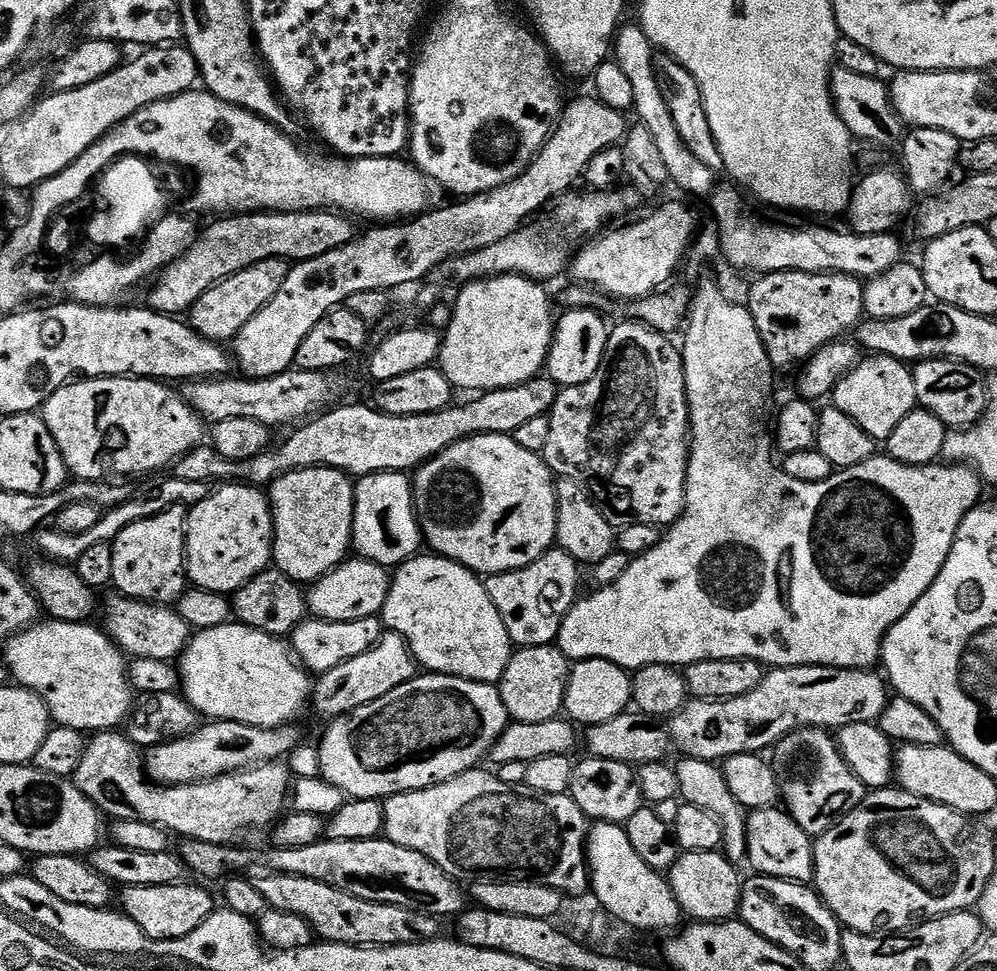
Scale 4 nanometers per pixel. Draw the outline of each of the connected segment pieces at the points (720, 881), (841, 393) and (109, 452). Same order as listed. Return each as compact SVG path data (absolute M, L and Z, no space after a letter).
M718 850L681 853L666 876L681 913L685 917L690 916L689 919L705 923L733 919L739 913L743 888L742 876L735 868L735 863Z
M869 355L836 383L830 393L830 404L858 422L858 426L862 426L862 430L866 430L872 440L886 442L898 422L902 422L906 414L918 407L912 368L905 361L889 356Z
M101 376L99 378L80 378L75 382L69 382L64 387L54 393L51 398L45 402L42 409L42 415L46 426L50 430L50 434L54 434L54 442L58 442L58 450L62 454L62 458L66 462L69 473L78 480L102 480L105 478L128 478L124 476L144 476L156 474L159 468L175 465L176 461L189 452L191 448L199 448L206 440L205 421L198 413L184 401L183 395L179 391L176 392L175 387L169 386L167 383L158 380L138 380L135 376Z

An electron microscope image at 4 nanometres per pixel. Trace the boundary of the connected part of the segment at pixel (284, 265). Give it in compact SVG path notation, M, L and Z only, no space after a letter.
M270 258L234 274L220 284L215 284L210 290L206 290L206 294L202 294L202 298L198 298L198 302L194 302L190 309L192 329L208 340L231 341L242 330L242 326L246 326L246 322L250 322L250 318L254 318L254 314L258 314L258 310L262 310L262 306L266 306L266 302L270 302L274 294L278 294L282 282L286 282L289 267L287 260Z

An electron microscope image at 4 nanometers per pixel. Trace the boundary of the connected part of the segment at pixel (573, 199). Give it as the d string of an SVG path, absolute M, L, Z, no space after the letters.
M621 187L619 190L583 190L584 192L569 191L559 197L558 203L547 215L540 218L545 218L545 220L537 219L535 222L529 222L523 228L511 232L508 236L485 248L442 262L435 270L435 279L440 279L444 284L453 280L456 286L463 286L471 284L473 280L487 280L490 276L515 274L528 276L531 280L549 282L548 280L554 279L563 268L565 271L571 265L572 257L576 255L585 241L597 235L605 226L624 218L619 218L619 216L626 215L635 206L635 194L637 195L637 193L631 187L623 188Z

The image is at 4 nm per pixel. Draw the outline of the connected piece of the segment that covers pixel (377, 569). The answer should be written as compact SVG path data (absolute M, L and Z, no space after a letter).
M349 558L326 575L312 581L306 592L308 612L315 619L330 622L354 622L354 618L380 616L389 583L389 569L363 558Z

